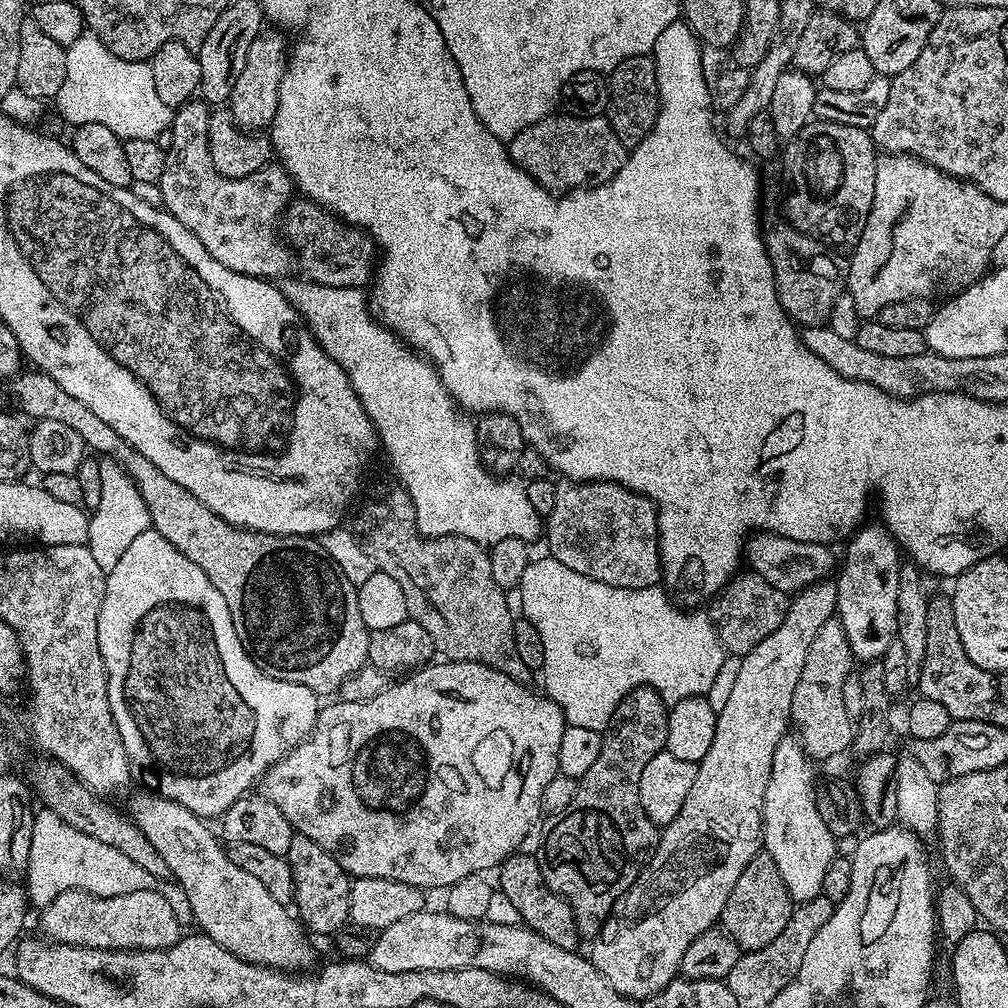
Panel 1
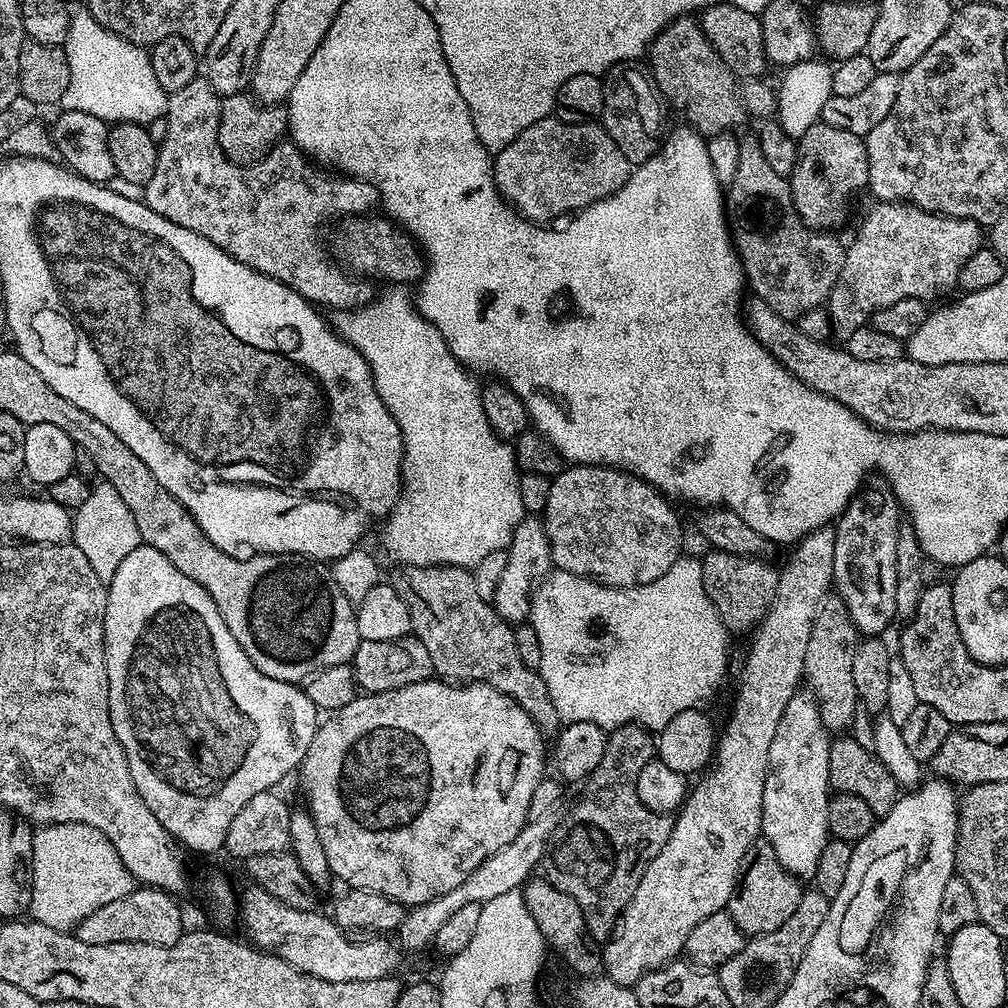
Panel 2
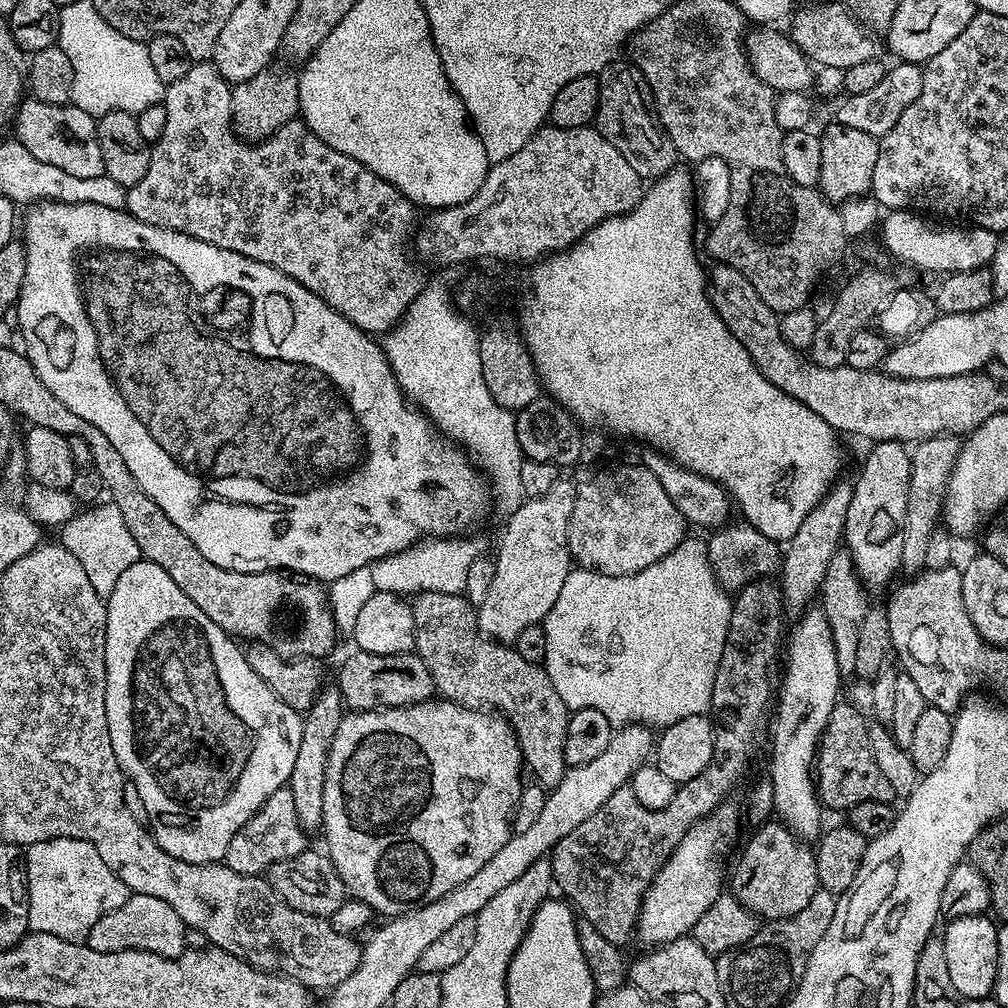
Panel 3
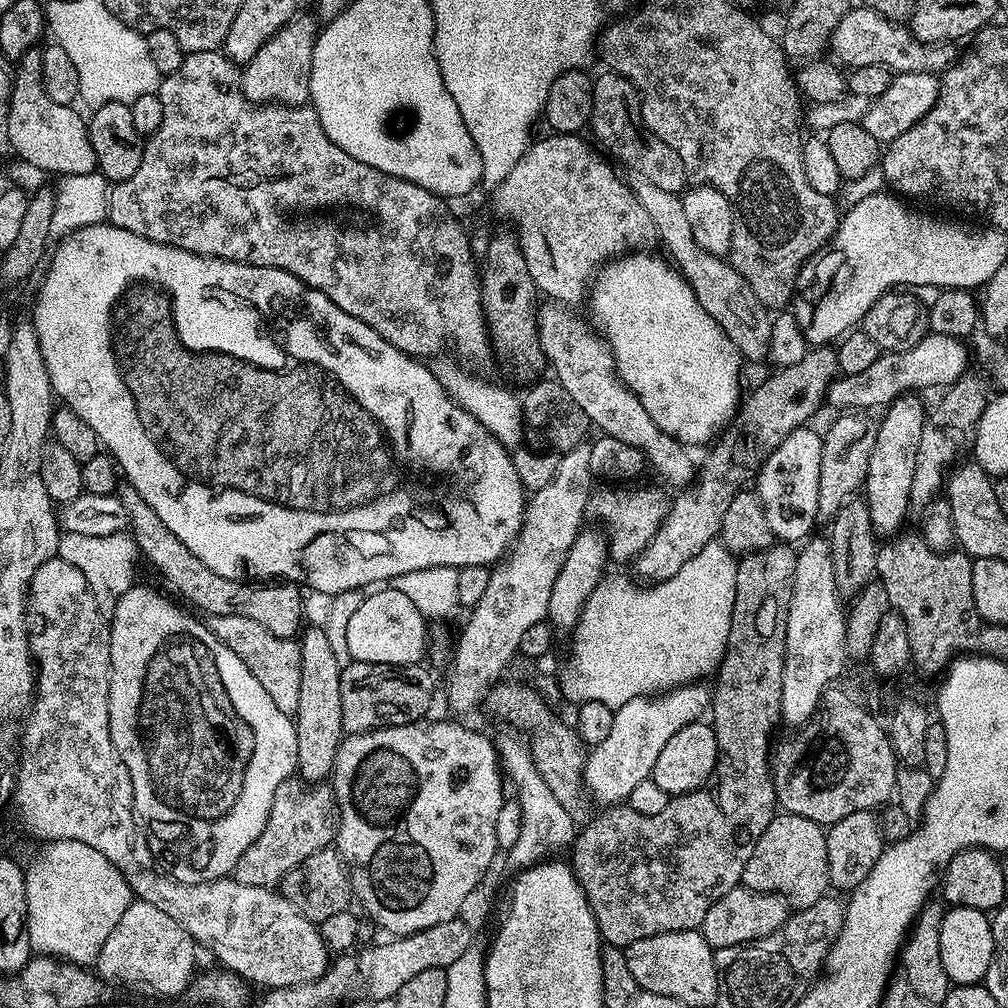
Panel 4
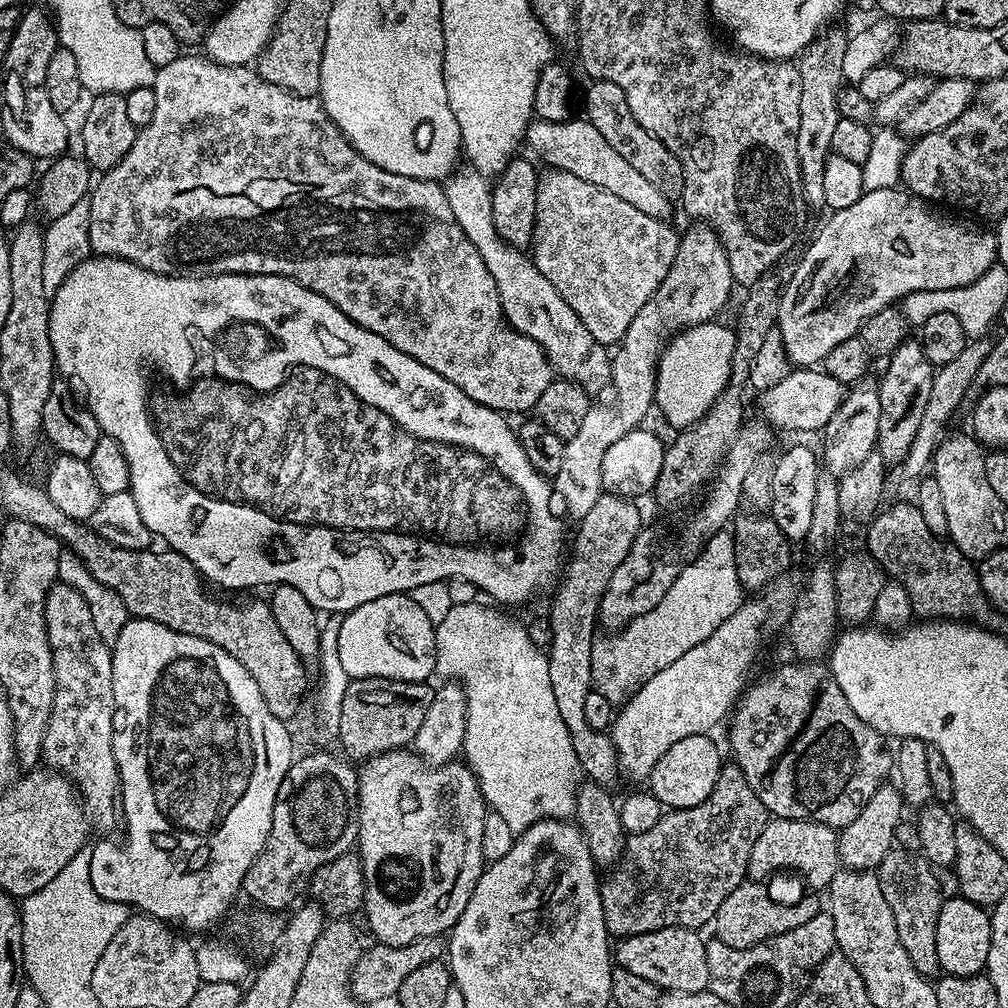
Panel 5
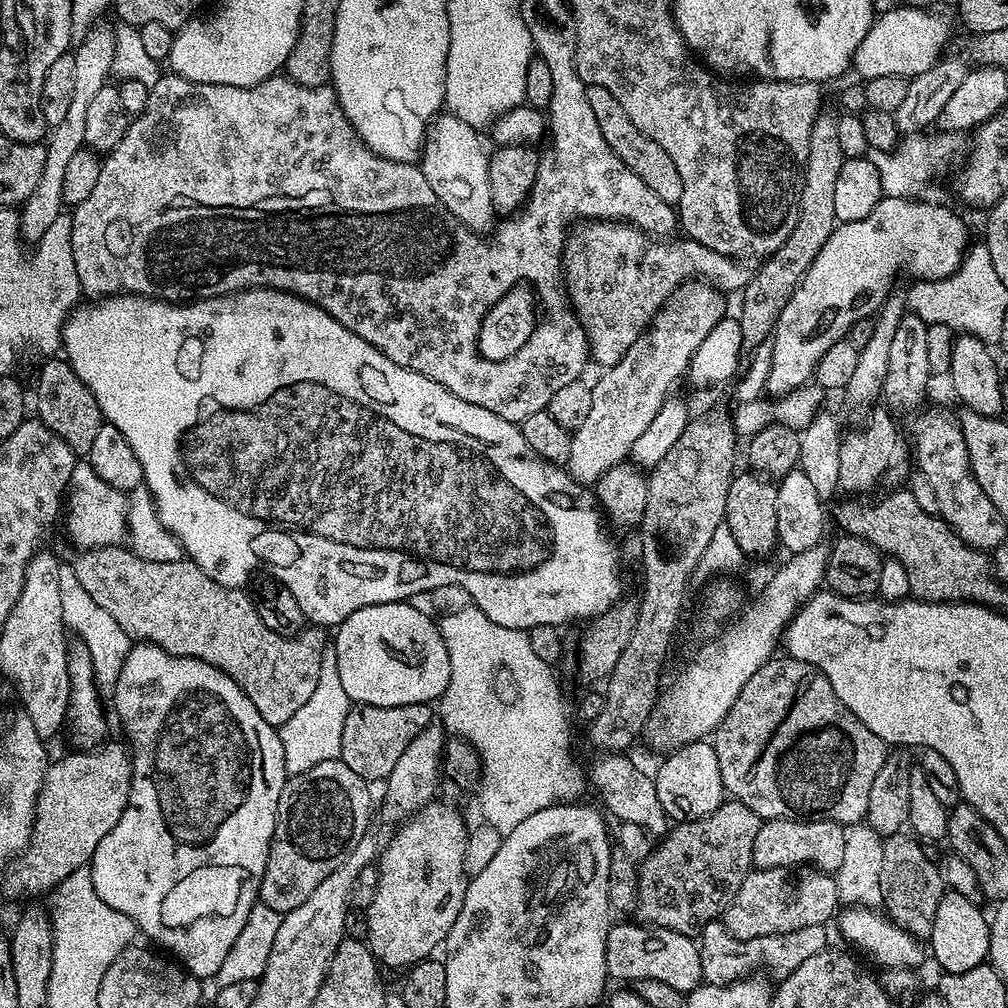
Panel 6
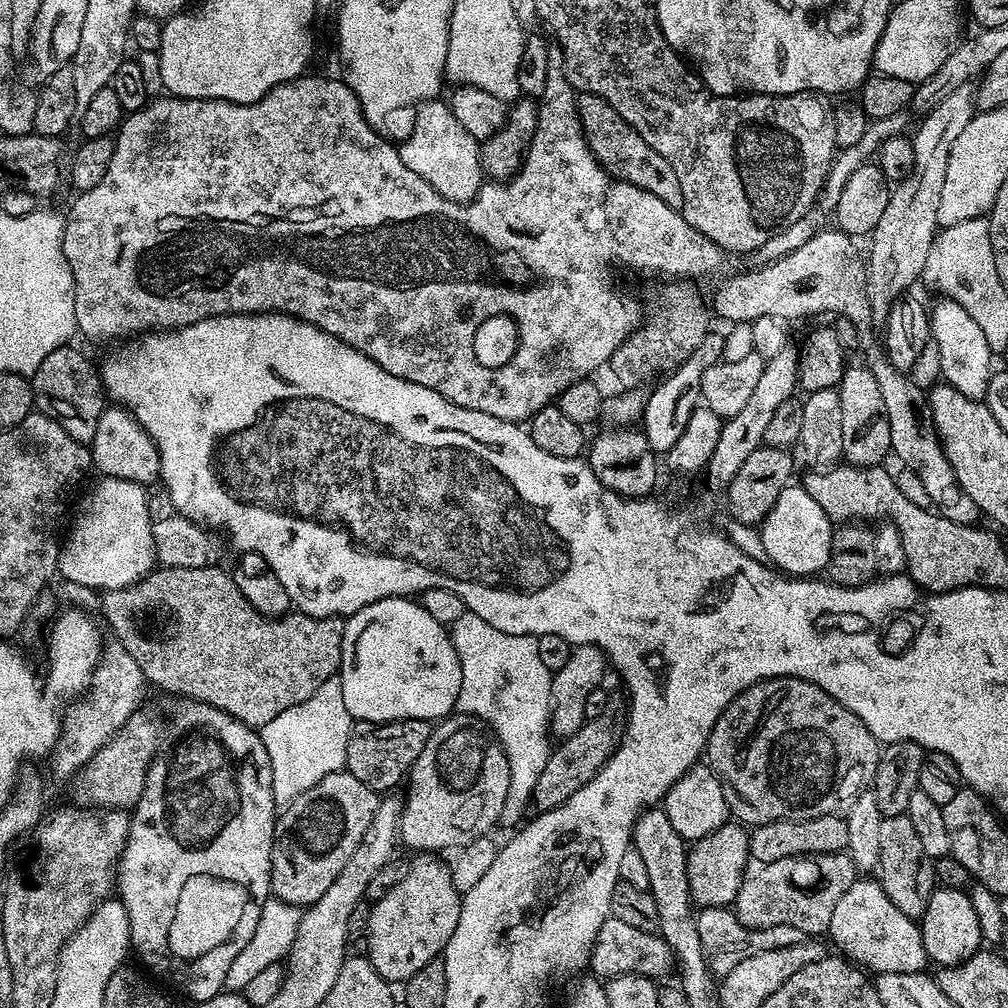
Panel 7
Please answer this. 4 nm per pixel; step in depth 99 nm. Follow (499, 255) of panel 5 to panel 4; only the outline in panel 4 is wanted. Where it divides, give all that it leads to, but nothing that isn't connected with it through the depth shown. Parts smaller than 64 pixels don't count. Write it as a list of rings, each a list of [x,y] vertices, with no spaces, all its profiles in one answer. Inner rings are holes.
[[[548,302],[536,313],[536,329],[540,345],[544,351],[544,359],[554,371],[554,378],[582,406],[589,425],[610,438],[618,438],[618,442],[626,442],[642,453],[647,467],[653,468],[668,484],[673,484],[676,490],[684,490],[697,479],[698,464],[692,461],[687,447],[666,434],[633,392],[625,387],[616,372],[616,359],[605,343],[603,337],[594,331],[589,323],[579,320],[575,311],[561,306],[556,302]]]

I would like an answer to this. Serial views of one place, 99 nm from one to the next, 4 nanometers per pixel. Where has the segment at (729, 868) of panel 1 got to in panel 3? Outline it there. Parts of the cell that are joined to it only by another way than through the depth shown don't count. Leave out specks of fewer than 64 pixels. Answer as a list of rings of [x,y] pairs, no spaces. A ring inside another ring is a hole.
[[[837,479],[828,492],[802,518],[798,530],[787,541],[782,552],[782,567],[778,573],[778,583],[782,593],[785,609],[789,613],[800,614],[817,599],[820,583],[826,574],[830,558],[841,547],[846,526],[846,510],[850,510],[853,481]],[[732,802],[718,805],[708,816],[704,816],[682,838],[682,842],[670,854],[670,858],[662,865],[652,884],[646,890],[644,901],[640,903],[640,917],[636,920],[635,939],[641,940],[644,946],[659,946],[677,940],[679,936],[687,936],[693,926],[714,906],[714,902],[722,895],[726,884],[726,868],[724,872],[724,855],[732,848],[735,836],[740,832],[740,812]]]

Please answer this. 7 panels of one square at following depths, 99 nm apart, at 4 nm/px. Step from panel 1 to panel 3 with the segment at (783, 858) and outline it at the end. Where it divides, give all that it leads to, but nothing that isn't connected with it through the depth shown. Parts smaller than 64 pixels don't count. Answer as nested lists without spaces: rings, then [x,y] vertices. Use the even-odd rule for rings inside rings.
[[[812,606],[797,620],[800,621],[793,626],[792,637],[786,640],[788,661],[784,664],[784,681],[781,684],[779,681],[778,699],[774,704],[772,761],[768,764],[766,776],[772,781],[772,806],[779,823],[785,824],[789,832],[801,841],[812,842],[822,832],[822,801],[817,795],[814,765],[828,719],[841,699],[839,684],[842,677],[824,611]]]

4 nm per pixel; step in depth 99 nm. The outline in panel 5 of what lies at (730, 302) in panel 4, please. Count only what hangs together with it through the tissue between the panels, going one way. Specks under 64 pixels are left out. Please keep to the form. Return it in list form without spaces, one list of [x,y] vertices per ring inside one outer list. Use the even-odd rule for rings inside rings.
[[[536,118],[529,124],[527,132],[524,133],[523,143],[533,152],[533,157],[541,156],[545,165],[554,168],[561,168],[564,172],[574,174],[586,182],[590,182],[599,188],[610,190],[610,194],[618,194],[634,210],[642,210],[642,214],[650,214],[650,218],[658,218],[662,221],[669,219],[672,212],[673,201],[658,186],[653,186],[643,174],[638,174],[598,130],[586,118],[569,118],[562,122],[546,122]]]

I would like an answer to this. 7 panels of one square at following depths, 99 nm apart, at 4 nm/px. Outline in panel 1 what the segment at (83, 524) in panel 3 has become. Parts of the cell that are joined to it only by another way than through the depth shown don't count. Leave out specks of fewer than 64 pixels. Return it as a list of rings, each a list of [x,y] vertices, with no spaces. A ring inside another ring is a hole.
[[[107,458],[100,460],[102,474],[102,498],[98,498],[98,506],[91,509],[88,518],[88,539],[86,541],[90,554],[102,566],[104,573],[118,566],[122,554],[134,543],[138,534],[149,531],[152,519],[146,510],[146,502],[142,502],[142,494],[138,486],[115,460]]]

